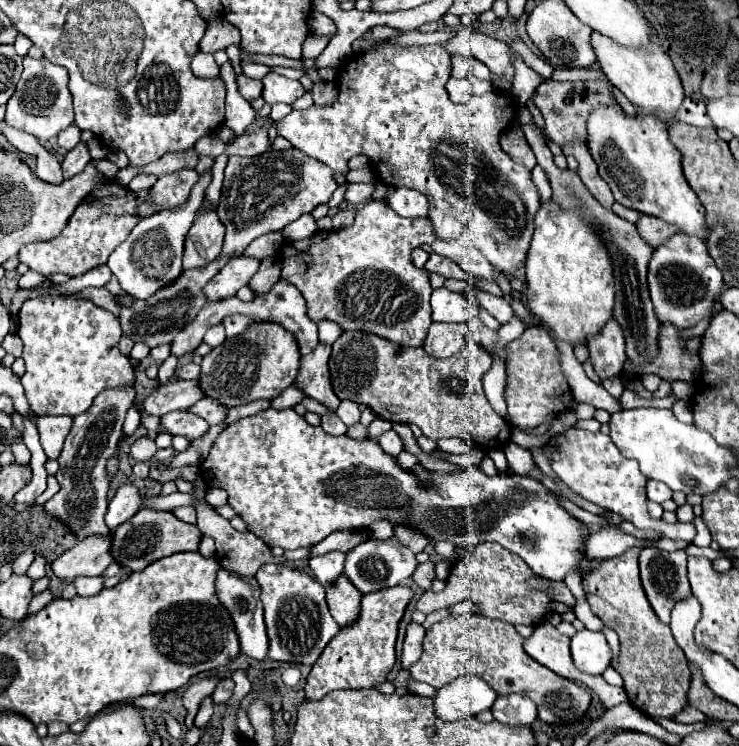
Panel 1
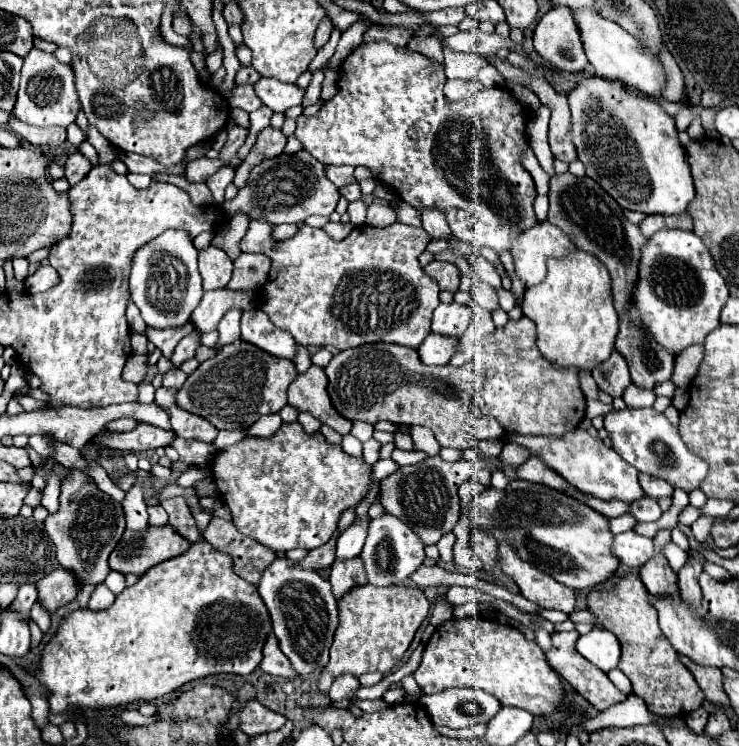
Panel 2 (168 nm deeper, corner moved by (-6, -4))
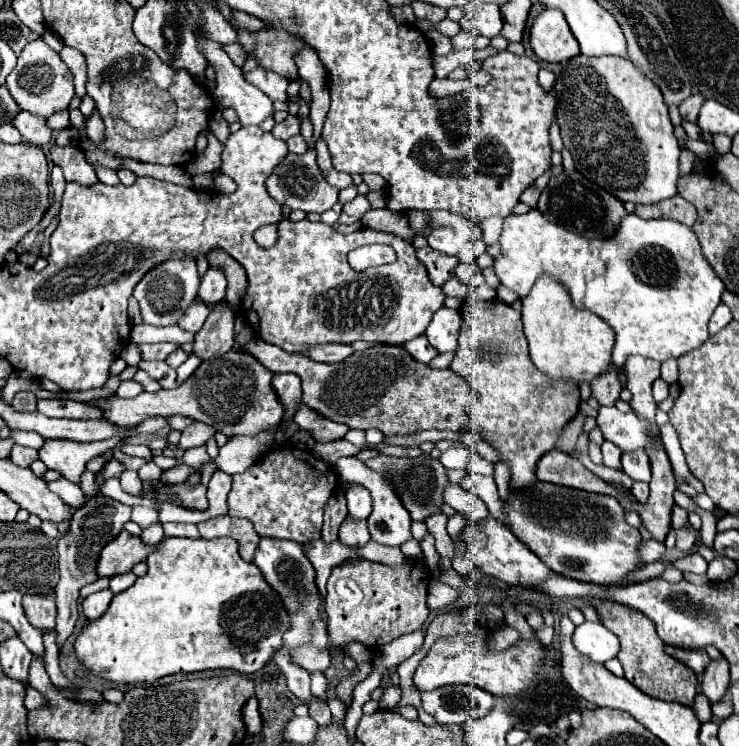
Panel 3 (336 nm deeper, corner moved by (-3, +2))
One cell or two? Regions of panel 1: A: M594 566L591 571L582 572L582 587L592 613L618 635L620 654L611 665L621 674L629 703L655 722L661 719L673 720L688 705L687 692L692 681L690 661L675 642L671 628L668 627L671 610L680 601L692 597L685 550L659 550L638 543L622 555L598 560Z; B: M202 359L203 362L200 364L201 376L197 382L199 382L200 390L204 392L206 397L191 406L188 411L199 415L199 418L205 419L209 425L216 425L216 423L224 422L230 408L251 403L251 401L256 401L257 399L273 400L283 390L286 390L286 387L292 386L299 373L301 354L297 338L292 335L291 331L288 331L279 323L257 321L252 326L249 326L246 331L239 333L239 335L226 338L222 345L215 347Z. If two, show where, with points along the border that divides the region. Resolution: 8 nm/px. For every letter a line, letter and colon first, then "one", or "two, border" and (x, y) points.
A: two, border (643, 546), (637, 560), (641, 585), (654, 614), (667, 626)
B: two, border (206, 397), (214, 398), (229, 408)

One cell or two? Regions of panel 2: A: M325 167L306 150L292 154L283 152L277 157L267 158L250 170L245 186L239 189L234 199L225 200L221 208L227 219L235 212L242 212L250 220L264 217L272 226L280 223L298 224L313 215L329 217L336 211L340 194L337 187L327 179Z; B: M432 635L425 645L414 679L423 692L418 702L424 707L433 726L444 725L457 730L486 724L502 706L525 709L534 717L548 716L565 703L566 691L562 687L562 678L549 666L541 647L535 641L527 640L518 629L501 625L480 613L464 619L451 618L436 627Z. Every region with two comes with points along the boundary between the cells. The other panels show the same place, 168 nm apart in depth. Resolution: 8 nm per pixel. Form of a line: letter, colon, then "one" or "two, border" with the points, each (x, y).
A: one
B: two, border (423, 694), (439, 692), (444, 688), (452, 687), (480, 688), (492, 694), (501, 706)

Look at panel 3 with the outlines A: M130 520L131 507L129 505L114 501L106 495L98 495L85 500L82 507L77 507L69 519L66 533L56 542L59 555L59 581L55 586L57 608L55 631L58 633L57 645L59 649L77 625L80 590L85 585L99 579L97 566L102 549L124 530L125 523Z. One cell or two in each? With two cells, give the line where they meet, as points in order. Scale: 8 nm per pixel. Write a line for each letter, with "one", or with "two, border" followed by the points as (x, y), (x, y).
A: one

